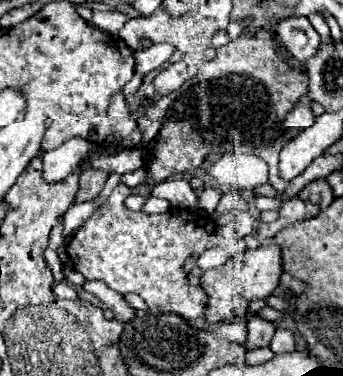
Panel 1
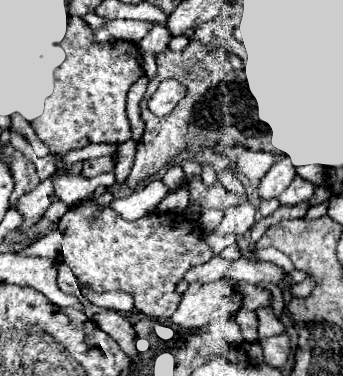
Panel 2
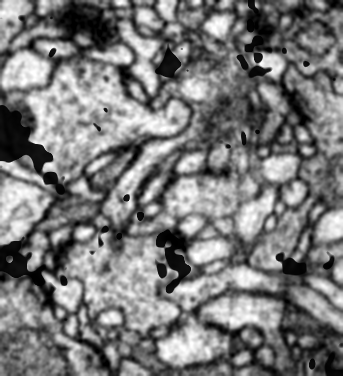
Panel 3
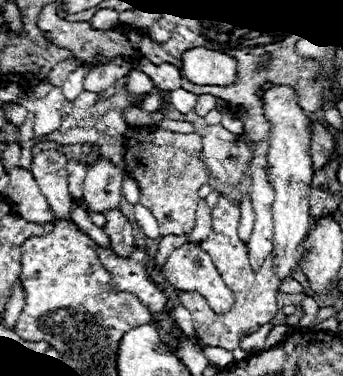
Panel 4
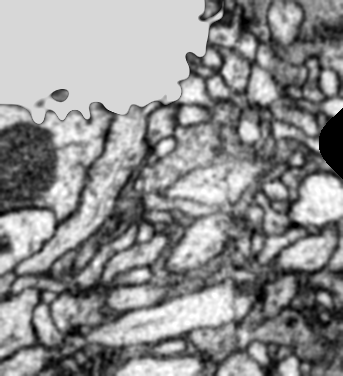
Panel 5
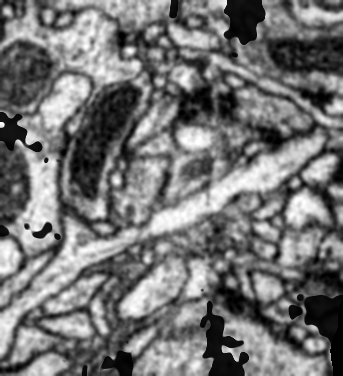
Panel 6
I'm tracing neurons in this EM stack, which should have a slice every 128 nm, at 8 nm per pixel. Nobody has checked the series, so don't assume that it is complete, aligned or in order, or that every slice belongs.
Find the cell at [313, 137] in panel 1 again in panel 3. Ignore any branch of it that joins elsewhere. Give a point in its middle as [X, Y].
[249, 224]

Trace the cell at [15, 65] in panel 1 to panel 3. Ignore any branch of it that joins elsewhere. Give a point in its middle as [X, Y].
[83, 115]

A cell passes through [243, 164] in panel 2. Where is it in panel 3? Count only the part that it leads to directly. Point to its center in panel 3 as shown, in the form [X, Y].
[277, 168]

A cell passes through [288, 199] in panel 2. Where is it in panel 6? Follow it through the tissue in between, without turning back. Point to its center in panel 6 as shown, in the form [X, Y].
[249, 203]

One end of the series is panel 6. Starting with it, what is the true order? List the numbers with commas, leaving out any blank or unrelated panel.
6, 5, 4, 3, 2, 1

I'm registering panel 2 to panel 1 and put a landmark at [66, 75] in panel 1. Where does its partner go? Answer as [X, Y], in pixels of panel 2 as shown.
[89, 74]

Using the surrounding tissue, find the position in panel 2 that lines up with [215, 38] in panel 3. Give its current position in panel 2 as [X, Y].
[209, 17]

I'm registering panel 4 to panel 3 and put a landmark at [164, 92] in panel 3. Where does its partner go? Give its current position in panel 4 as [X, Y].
[70, 186]

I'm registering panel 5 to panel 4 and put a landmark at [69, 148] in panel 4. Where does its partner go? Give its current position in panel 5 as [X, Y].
[200, 77]

